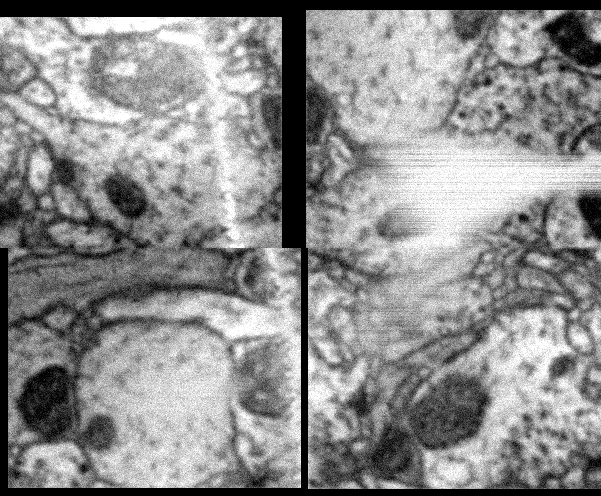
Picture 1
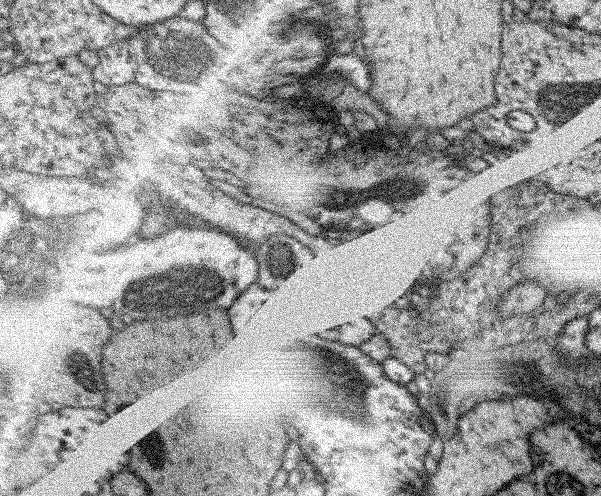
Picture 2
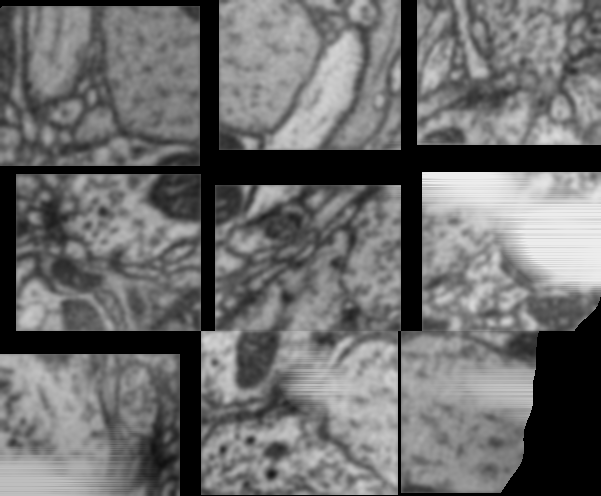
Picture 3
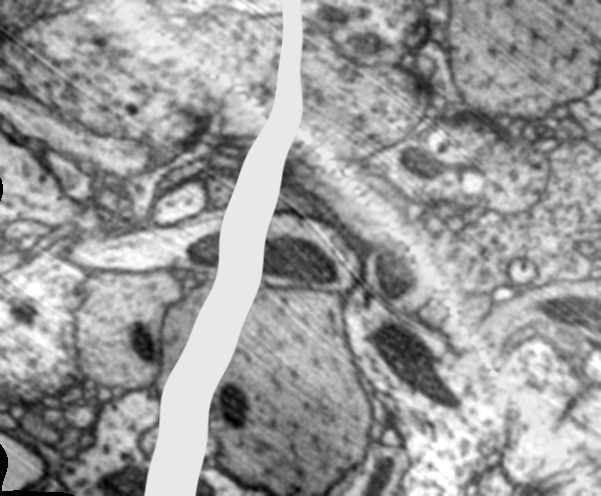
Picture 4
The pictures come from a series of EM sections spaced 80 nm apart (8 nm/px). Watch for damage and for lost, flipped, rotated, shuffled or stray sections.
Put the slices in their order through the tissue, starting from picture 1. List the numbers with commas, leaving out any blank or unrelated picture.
1, 3, 2, 4

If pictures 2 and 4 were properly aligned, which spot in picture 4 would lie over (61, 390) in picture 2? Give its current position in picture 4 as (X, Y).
(120, 371)

